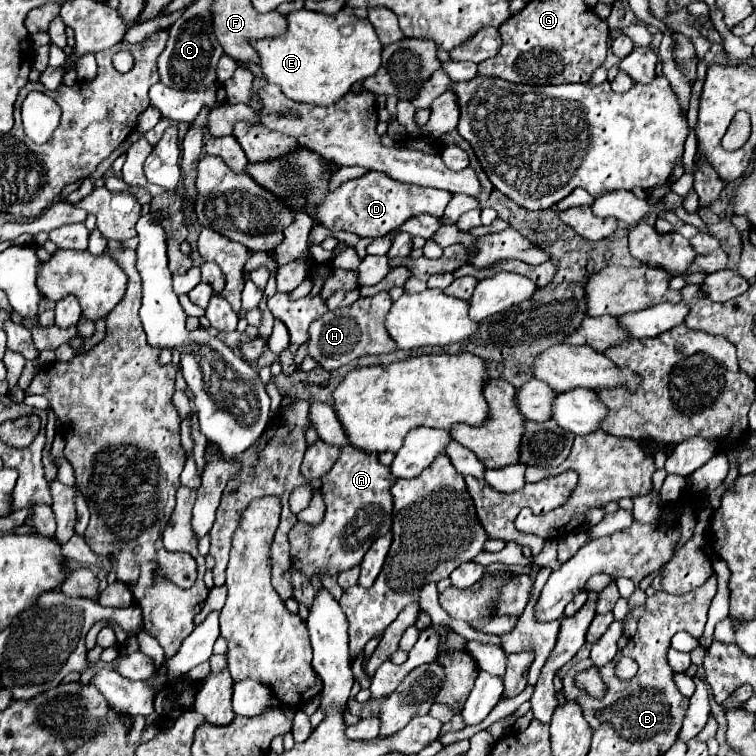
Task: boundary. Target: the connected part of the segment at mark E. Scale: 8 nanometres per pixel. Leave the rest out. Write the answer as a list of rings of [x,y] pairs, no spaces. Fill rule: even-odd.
[[[301,9],[289,13],[287,23],[287,35],[253,41],[253,47],[261,57],[261,69],[267,81],[279,85],[293,101],[321,107],[333,105],[353,83],[371,77],[381,67],[383,45],[367,19],[357,19],[351,13],[323,15]]]

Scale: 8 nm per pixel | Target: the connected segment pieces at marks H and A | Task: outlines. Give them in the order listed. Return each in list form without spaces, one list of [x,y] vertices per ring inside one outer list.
[[[379,293],[375,297],[359,297],[351,307],[329,311],[313,327],[309,329],[309,355],[319,361],[325,369],[339,369],[341,365],[363,357],[363,355],[381,355],[381,353],[393,353],[397,345],[387,335],[385,329],[385,315],[389,313],[393,301],[389,293]]]
[[[347,445],[347,447],[341,449],[339,459],[325,473],[325,479],[321,479],[321,481],[323,481],[321,495],[323,495],[325,505],[327,505],[325,519],[317,527],[309,527],[309,525],[297,523],[293,527],[293,531],[289,533],[293,563],[307,577],[311,577],[313,573],[341,573],[345,569],[351,569],[351,567],[359,565],[363,555],[371,547],[371,543],[375,539],[379,539],[381,535],[389,533],[391,525],[393,525],[393,495],[391,495],[391,487],[397,481],[397,477],[393,477],[389,467],[379,463],[379,453],[367,453],[363,449]]]

